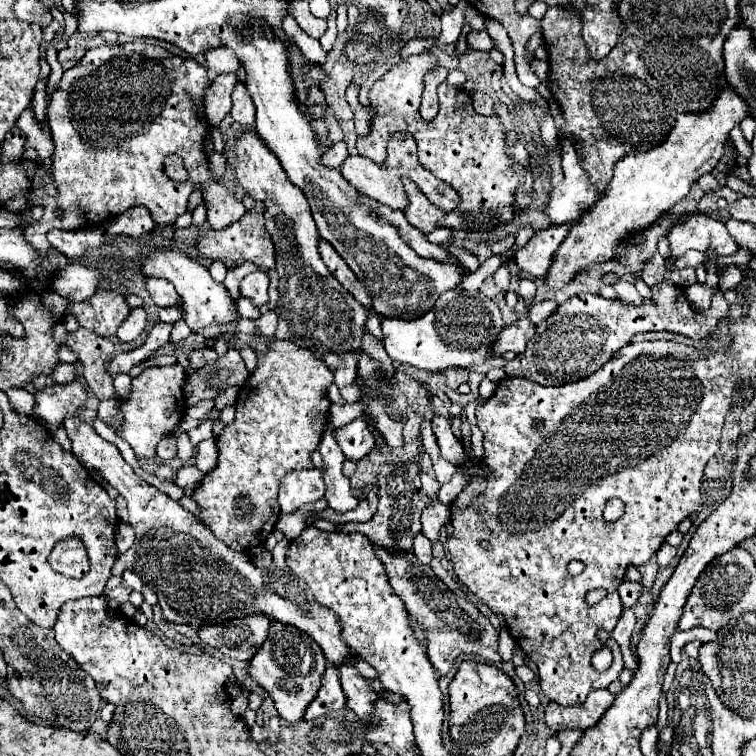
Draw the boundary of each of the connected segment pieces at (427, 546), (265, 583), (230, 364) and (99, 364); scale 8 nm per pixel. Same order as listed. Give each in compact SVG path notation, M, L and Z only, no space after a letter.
M416 535L412 549L414 549L416 557L418 557L422 563L430 563L430 561L432 561L432 543L430 543L428 537Z
M80 415L66 417L62 427L72 441L72 453L78 461L88 469L98 469L128 501L128 523L136 531L136 541L116 559L112 575L120 577L124 569L134 569L134 573L158 593L158 605L162 607L162 617L166 621L204 627L250 613L264 613L274 621L290 623L308 633L322 647L326 661L332 665L350 663L356 653L342 641L336 615L310 599L306 583L290 573L290 567L286 565L288 539L282 539L274 547L272 565L260 569L246 553L236 553L218 541L208 527L204 527L190 511L182 509L172 497L136 477L132 467L122 459L118 447L104 441Z
M228 349L224 357L216 359L216 363L198 369L198 373L188 379L192 385L192 393L186 397L186 405L192 407L198 401L214 399L214 389L224 391L226 387L232 385L244 385L248 375L250 373L244 367L244 359L240 351Z
M64 321L54 325L54 329L50 329L50 331L54 333L54 341L58 341L58 345L70 347L70 351L74 351L78 355L78 361L84 367L82 375L84 375L88 387L94 391L94 395L100 401L114 399L116 391L112 385L112 377L108 375L108 369L106 369L106 363L114 355L114 347L116 347L114 339L100 337L82 327L78 327L74 333L70 333L70 331L66 331Z

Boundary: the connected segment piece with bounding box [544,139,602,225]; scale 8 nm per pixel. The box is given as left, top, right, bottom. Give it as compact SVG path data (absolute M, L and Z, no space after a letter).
M562 139L562 170L567 176L562 185L552 189L550 201L544 213L550 219L550 225L562 225L576 221L588 207L592 207L602 195L590 185L588 175L578 163L577 153L570 141Z

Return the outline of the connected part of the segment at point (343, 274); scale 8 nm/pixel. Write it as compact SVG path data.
M318 241L318 251L322 261L326 263L326 267L330 269L330 273L342 283L344 289L348 289L364 307L370 307L372 301L366 297L366 289L360 285L360 281L354 277L354 273L350 271L350 267L346 265L346 261L336 253L336 249L328 243L328 241Z

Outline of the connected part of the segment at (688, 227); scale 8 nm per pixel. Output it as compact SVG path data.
M690 213L682 225L676 225L668 233L670 241L670 259L666 261L666 269L672 271L674 259L684 255L688 249L716 249L718 255L734 255L739 245L730 237L724 223L714 221L710 217L702 217L702 213Z

